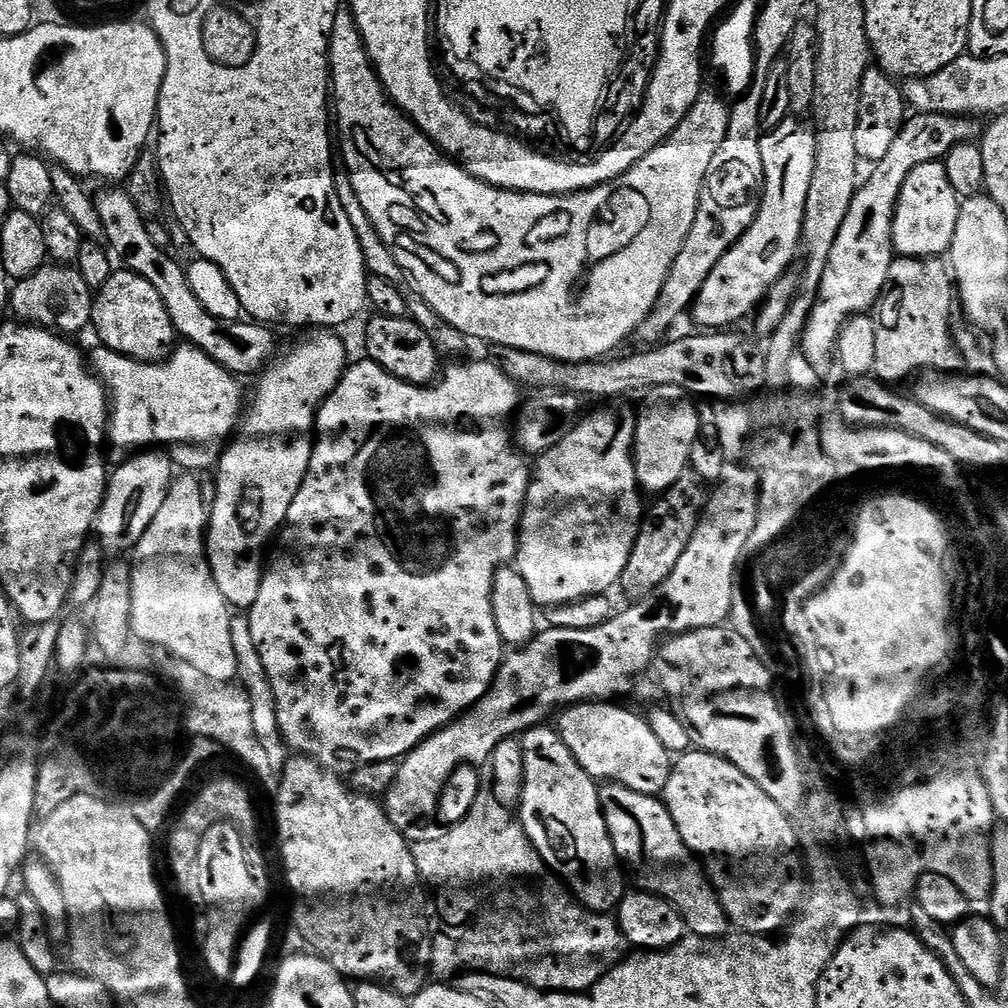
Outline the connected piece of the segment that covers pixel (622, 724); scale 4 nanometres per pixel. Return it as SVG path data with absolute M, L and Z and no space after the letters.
M585 702L565 707L558 716L560 737L566 742L566 746L570 746L570 752L574 754L578 766L582 766L582 770L586 770L586 774L590 774L593 780L621 784L630 790L659 797L672 773L673 753L668 752L662 742L658 742L654 730L643 715L635 716L612 703L616 702Z

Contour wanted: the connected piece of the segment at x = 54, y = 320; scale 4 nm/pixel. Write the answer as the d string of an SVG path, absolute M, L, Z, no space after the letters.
M46 262L34 270L34 274L12 284L10 312L29 325L47 328L57 334L72 334L68 332L80 332L91 325L93 299L94 290L86 286L86 278L82 278L79 268Z

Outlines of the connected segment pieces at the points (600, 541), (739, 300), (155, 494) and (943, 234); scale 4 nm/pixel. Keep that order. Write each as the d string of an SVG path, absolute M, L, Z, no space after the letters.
M612 402L609 403L612 404L609 408L600 408L593 416L585 415L576 427L570 430L570 434L566 434L566 438L562 438L562 442L558 442L558 446L540 454L535 461L537 464L534 464L531 469L524 512L520 516L520 541L516 547L514 566L520 571L522 578L526 578L526 590L530 590L530 598L541 609L555 608L558 604L569 604L587 596L603 596L611 593L613 591L611 588L615 589L620 583L622 570L626 570L626 561L634 550L634 542L640 533L640 524L646 515L646 500L644 504L643 498L645 499L645 497L642 495L640 482L636 477L636 462L634 459L638 412L635 407L632 409L630 405L624 403L628 402Z
M789 116L776 128L769 129L761 135L759 145L764 172L764 201L760 204L750 230L746 230L744 237L725 254L722 262L718 262L718 266L710 270L710 278L706 278L702 290L696 295L696 302L690 309L690 316L701 324L701 329L724 330L729 326L739 325L736 323L743 316L751 317L759 309L760 305L768 299L768 291L791 269L788 267L796 256L796 243L799 245L802 240L806 197L814 174L814 162L817 161L815 125L809 121L806 123L798 120L801 119Z
M141 450L129 455L125 464L115 465L108 478L108 491L96 515L95 535L105 553L128 554L139 544L142 534L154 522L174 479L174 461L164 450Z
M943 163L918 166L902 186L900 205L894 214L893 249L900 256L943 257L951 249L961 203L954 186L950 186L950 178L946 178Z

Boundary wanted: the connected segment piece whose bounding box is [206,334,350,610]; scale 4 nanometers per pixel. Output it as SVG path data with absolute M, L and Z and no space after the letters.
M308 334L304 344L296 344L284 357L273 359L272 363L259 373L256 389L251 389L250 403L243 413L238 431L228 441L215 465L216 497L210 500L210 515L206 529L206 551L208 565L222 598L233 609L250 610L258 602L262 590L262 578L266 567L264 547L273 543L274 537L284 527L288 518L290 502L306 478L310 466L312 445L316 431L316 410L330 396L344 376L344 369L350 363L348 348L336 334Z

